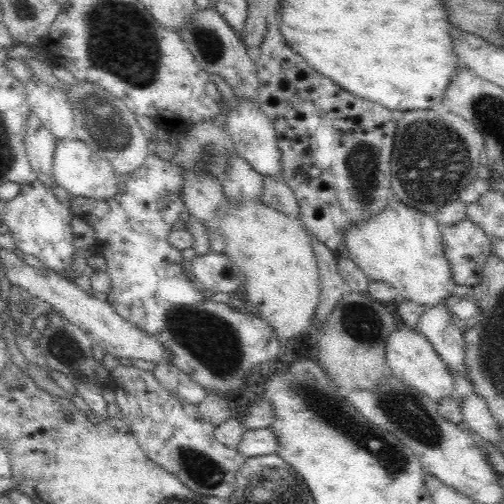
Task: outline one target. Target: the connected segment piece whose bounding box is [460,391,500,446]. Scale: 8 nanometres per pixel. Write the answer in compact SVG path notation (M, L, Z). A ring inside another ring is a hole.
M473 391L462 400L460 410L463 426L472 429L480 438L494 446L500 442L500 429L491 415L487 402Z

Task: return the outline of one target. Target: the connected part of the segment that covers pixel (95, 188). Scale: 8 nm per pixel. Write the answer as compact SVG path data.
M75 137L57 141L52 170L55 182L62 188L66 188L71 196L102 200L119 192L116 184L118 174L114 172L113 166L105 158L95 153L85 142Z

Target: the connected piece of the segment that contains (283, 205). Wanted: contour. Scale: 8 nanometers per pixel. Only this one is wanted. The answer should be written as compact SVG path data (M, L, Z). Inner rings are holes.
M274 176L262 178L262 196L260 198L266 206L271 206L286 216L300 218L297 198L282 178Z

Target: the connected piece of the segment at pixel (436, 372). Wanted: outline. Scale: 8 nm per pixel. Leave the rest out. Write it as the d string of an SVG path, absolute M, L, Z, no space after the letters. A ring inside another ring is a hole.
M398 320L395 323L394 330L386 342L385 357L386 364L391 368L390 374L394 375L400 382L406 383L410 389L417 390L419 394L425 394L429 398L437 400L438 403L446 396L452 397L454 380L448 368L439 358L428 339L408 328L405 322Z

